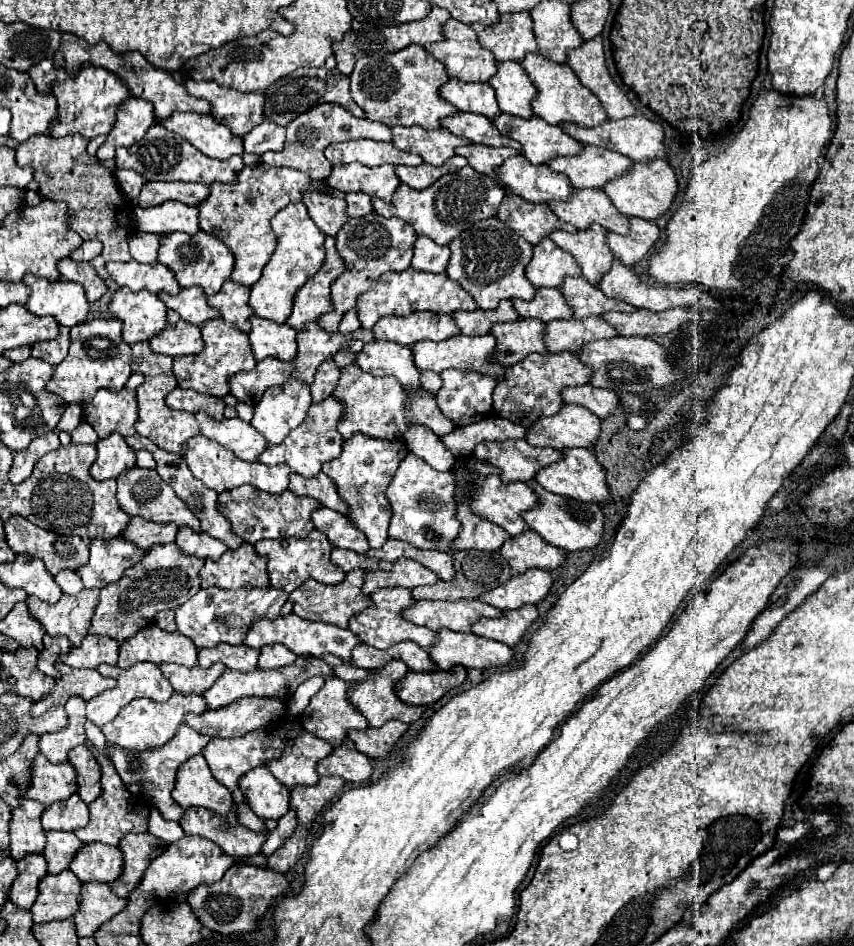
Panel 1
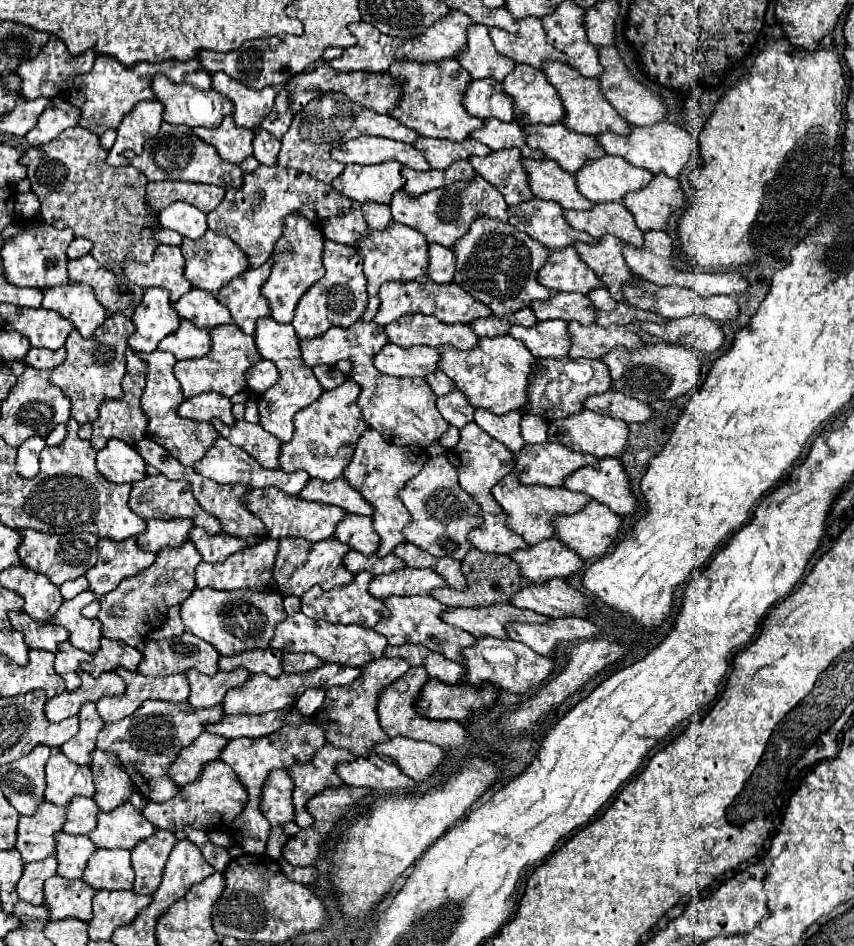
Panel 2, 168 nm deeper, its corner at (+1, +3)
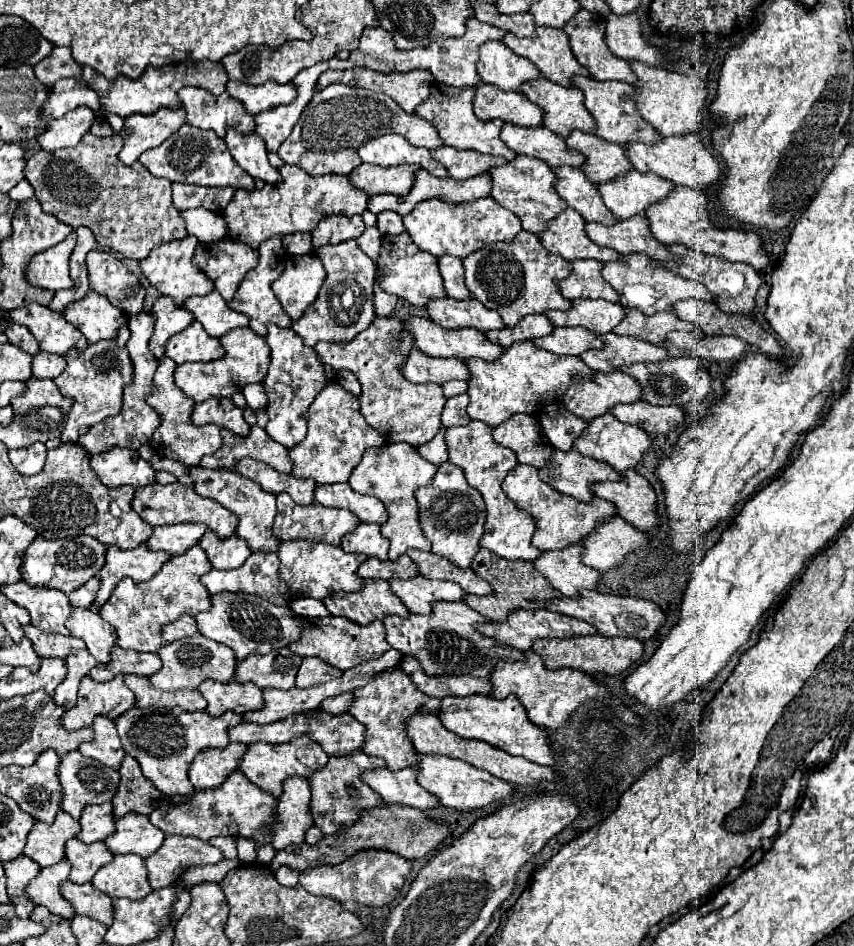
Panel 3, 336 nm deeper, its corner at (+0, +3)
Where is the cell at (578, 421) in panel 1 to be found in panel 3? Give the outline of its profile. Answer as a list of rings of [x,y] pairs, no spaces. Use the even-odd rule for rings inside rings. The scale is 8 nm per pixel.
[[[605,413],[601,417],[595,417],[589,427],[581,433],[581,437],[575,441],[575,449],[583,455],[589,455],[597,461],[605,461],[609,463],[613,469],[617,469],[619,473],[625,473],[629,469],[635,469],[639,465],[639,461],[643,459],[643,455],[651,449],[653,441],[651,437],[637,425],[627,425],[621,423],[617,417],[613,417],[611,413]]]

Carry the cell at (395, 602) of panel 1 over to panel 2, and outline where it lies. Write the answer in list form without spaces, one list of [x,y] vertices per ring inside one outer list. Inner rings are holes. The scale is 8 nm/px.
[[[388,597],[384,605],[390,609],[390,617],[384,617],[374,625],[376,633],[382,633],[388,639],[388,645],[404,645],[404,643],[418,643],[424,645],[436,653],[442,653],[450,661],[462,661],[462,649],[468,645],[474,645],[474,637],[458,627],[446,625],[440,621],[440,613],[446,609],[440,601],[432,597]]]

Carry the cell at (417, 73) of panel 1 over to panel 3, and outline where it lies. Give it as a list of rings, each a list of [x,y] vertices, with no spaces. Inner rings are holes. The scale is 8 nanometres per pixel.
[[[441,85],[439,87],[431,87],[431,95],[425,103],[421,103],[417,107],[417,115],[431,121],[439,135],[443,137],[443,143],[455,149],[473,149],[479,153],[487,153],[487,155],[503,155],[507,161],[515,159],[517,153],[513,153],[503,141],[501,141],[501,127],[505,125],[503,121],[479,121],[473,113],[473,95],[475,89],[467,87],[467,89],[455,89],[449,85]]]

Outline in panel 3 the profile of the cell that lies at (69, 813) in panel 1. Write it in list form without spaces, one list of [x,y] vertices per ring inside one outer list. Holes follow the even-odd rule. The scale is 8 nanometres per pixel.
[[[103,803],[103,805],[87,805],[81,815],[81,833],[77,839],[83,843],[95,843],[95,841],[105,841],[111,833],[115,833],[115,823],[113,823],[113,805]]]

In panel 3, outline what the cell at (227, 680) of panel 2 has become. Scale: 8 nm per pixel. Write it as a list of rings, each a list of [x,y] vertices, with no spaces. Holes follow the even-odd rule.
[[[203,681],[199,693],[207,699],[207,713],[211,717],[219,717],[225,711],[235,713],[249,713],[255,709],[263,709],[263,695],[261,689],[253,683],[217,683],[217,681]]]

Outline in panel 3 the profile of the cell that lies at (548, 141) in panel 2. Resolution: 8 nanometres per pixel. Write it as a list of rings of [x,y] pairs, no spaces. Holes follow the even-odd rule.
[[[573,131],[567,137],[567,147],[577,149],[587,157],[587,163],[581,169],[593,183],[611,181],[623,173],[629,173],[633,167],[631,161],[627,161],[625,149],[621,145],[599,141],[599,137],[593,133],[587,135],[583,131]]]

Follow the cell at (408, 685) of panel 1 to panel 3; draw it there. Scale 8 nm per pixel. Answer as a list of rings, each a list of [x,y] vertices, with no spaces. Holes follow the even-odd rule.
[[[485,695],[445,697],[441,703],[439,719],[443,721],[443,725],[447,725],[449,731],[455,731],[457,735],[461,735],[465,739],[487,741],[489,745],[495,745],[497,749],[503,749],[509,755],[525,757],[531,763],[553,767],[557,761],[557,757],[553,753],[553,739],[549,737],[549,733],[545,729],[533,725],[527,719],[525,709],[517,697],[507,697],[503,701],[485,697]]]

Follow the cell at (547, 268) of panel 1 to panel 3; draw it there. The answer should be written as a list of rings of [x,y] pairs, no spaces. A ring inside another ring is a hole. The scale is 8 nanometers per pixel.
[[[573,261],[573,273],[559,283],[563,297],[575,299],[605,299],[619,303],[617,291],[601,275],[603,263],[599,261]]]

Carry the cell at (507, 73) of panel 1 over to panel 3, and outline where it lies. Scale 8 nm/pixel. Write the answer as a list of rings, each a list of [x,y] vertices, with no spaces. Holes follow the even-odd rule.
[[[545,77],[525,83],[521,91],[529,101],[537,103],[545,111],[545,127],[559,137],[569,137],[575,129],[583,133],[591,133],[591,129],[595,129],[595,121],[591,121],[591,113],[587,113],[583,105],[583,91],[557,85]]]

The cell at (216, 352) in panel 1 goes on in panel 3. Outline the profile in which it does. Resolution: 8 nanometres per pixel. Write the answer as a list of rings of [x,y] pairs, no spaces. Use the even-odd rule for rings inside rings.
[[[243,327],[243,329],[235,329],[223,335],[219,341],[225,347],[225,357],[221,361],[185,363],[185,365],[177,365],[175,369],[175,383],[183,389],[187,397],[191,397],[197,403],[207,401],[211,397],[231,397],[233,393],[243,391],[243,387],[249,383],[261,383],[267,375],[271,349],[265,337],[257,335],[249,327]]]

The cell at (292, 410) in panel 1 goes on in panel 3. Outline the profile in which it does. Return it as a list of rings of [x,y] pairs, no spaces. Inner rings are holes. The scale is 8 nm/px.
[[[267,325],[267,343],[271,347],[271,365],[269,373],[263,381],[265,393],[269,397],[267,415],[269,423],[265,431],[271,439],[281,443],[283,447],[291,449],[295,443],[301,443],[307,433],[307,409],[313,403],[313,399],[325,389],[327,379],[323,377],[323,363],[319,361],[319,355],[307,345],[303,345],[303,339],[295,335],[293,329],[283,329],[277,325]]]

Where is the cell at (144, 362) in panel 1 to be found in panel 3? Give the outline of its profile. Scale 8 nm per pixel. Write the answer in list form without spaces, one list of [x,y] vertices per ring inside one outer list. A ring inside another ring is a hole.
[[[165,357],[159,361],[159,367],[153,377],[153,393],[147,397],[147,403],[159,413],[161,425],[155,429],[155,435],[151,437],[151,447],[159,457],[167,457],[173,461],[179,461],[187,467],[199,465],[203,455],[213,455],[221,447],[221,435],[219,427],[209,425],[209,427],[197,427],[191,423],[191,413],[195,407],[195,401],[187,397],[173,381],[173,371],[175,371],[175,361]]]

